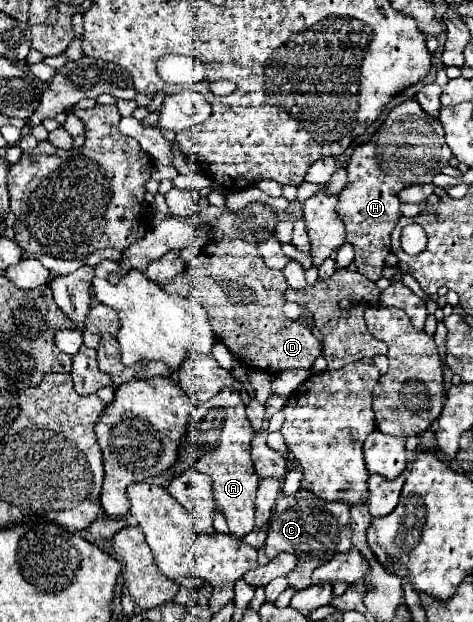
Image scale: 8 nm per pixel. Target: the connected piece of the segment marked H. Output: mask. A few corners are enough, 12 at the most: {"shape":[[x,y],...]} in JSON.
{"shape":[[395,106],[347,164],[337,214],[381,278],[399,192],[449,164],[439,120]]}

